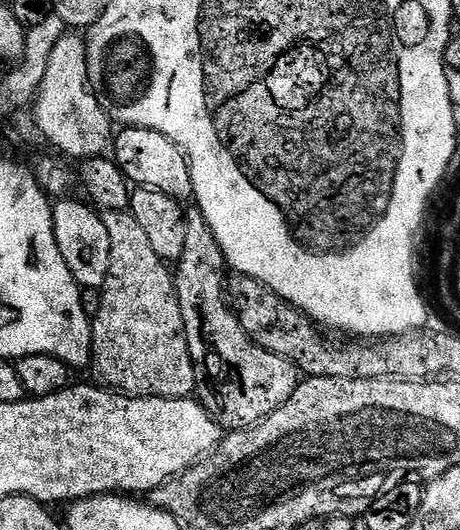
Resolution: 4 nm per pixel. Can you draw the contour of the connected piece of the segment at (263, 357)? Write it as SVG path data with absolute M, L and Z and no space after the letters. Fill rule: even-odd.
M190 209L187 214L187 236L183 256L175 264L175 285L185 325L185 339L189 345L191 360L195 368L195 380L197 381L195 398L200 402L201 407L217 421L222 431L236 432L252 430L253 427L260 426L278 408L286 406L289 397L297 391L299 371L283 356L275 356L249 339L249 334L229 309L227 294L223 289L227 282L225 270L227 271L227 263L219 240L215 240L200 210Z

